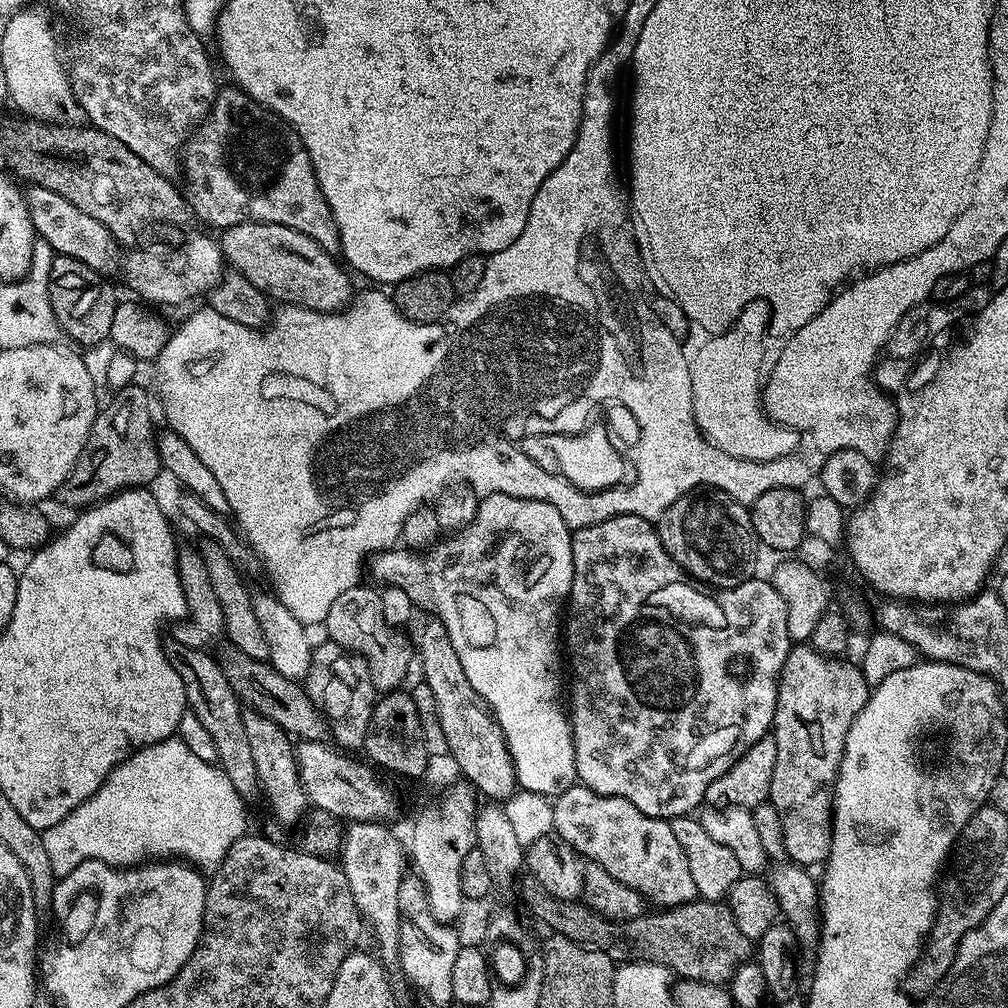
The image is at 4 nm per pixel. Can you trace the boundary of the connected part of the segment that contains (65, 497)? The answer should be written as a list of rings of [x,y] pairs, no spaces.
[[[133,382],[124,388],[115,389],[111,393],[112,401],[101,407],[96,413],[96,420],[88,435],[86,446],[78,458],[78,462],[72,467],[72,472],[58,489],[58,497],[64,504],[69,504],[75,510],[83,509],[116,495],[118,492],[125,492],[128,488],[142,488],[151,485],[151,480],[162,472],[157,444],[158,429],[152,425],[152,404],[148,401],[148,392],[139,388],[139,383]]]

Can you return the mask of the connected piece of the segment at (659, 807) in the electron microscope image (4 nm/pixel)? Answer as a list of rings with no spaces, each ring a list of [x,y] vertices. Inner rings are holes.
[[[615,516],[594,526],[575,529],[572,533],[572,557],[574,574],[572,589],[566,604],[564,640],[567,659],[569,656],[572,662],[570,723],[574,742],[576,779],[583,787],[603,796],[626,798],[626,802],[634,802],[634,806],[638,806],[642,814],[650,814],[659,820],[671,822],[675,816],[695,813],[705,803],[704,791],[723,772],[729,771],[738,749],[746,749],[762,737],[769,735],[772,719],[776,713],[776,682],[780,678],[781,663],[788,657],[789,650],[789,645],[785,643],[788,640],[786,602],[782,602],[782,594],[778,594],[778,590],[774,590],[774,586],[767,579],[749,578],[742,581],[737,588],[729,588],[719,594],[713,594],[697,586],[675,564],[670,554],[666,554],[660,541],[659,531],[654,527],[653,521],[643,520],[641,516]],[[728,660],[752,660],[748,664],[748,677],[743,680],[742,677],[735,676],[731,666],[728,665]]]

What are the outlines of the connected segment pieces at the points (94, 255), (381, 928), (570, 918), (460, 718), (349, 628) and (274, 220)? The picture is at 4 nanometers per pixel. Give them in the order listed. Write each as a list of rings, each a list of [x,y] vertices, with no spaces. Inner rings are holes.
[[[40,184],[29,185],[24,193],[28,217],[39,239],[47,242],[57,255],[72,257],[99,274],[110,276],[118,266],[120,246],[100,222],[83,213],[56,191],[47,190]]]
[[[353,821],[345,829],[340,865],[350,884],[354,902],[361,917],[374,932],[378,958],[385,969],[394,970],[400,963],[400,911],[398,890],[404,879],[402,866],[406,864],[404,850],[395,834],[379,821]]]
[[[528,878],[520,888],[520,896],[526,907],[532,911],[536,920],[541,920],[548,927],[549,933],[565,936],[574,942],[584,944],[587,948],[602,950],[613,962],[639,962],[642,964],[657,964],[668,969],[673,977],[682,980],[697,980],[703,984],[727,985],[728,979],[736,972],[736,967],[750,956],[750,942],[738,930],[731,912],[723,903],[711,900],[695,899],[687,904],[673,904],[656,913],[636,916],[633,920],[608,920],[596,912],[591,912],[579,899],[563,900],[546,894],[546,890],[538,881]]]
[[[428,618],[420,632],[418,644],[418,668],[424,671],[422,683],[430,686],[434,693],[434,706],[438,710],[438,722],[442,722],[442,734],[446,734],[446,746],[450,760],[460,767],[465,781],[481,797],[494,802],[503,802],[517,791],[516,771],[506,746],[506,738],[498,726],[487,704],[470,686],[466,679],[466,670],[458,662],[458,650],[446,634],[446,626],[435,618]],[[484,795],[484,796],[483,796]]]
[[[363,586],[348,588],[346,594],[338,594],[338,598],[334,598],[334,606],[330,606],[322,618],[322,624],[328,627],[327,639],[331,643],[364,659],[377,693],[391,692],[403,685],[400,683],[407,678],[408,667],[414,664],[414,648],[408,645],[407,638],[400,633],[403,631],[384,621],[379,591],[371,592]]]
[[[229,86],[229,88],[221,87],[217,91],[216,99],[212,101],[212,108],[208,112],[206,119],[197,127],[196,131],[188,138],[187,144],[182,149],[182,176],[188,179],[188,188],[186,187],[186,199],[189,208],[192,209],[195,219],[201,220],[204,224],[209,224],[215,230],[223,230],[240,224],[244,220],[257,220],[263,224],[277,224],[278,226],[290,226],[294,230],[298,230],[302,234],[306,234],[310,238],[314,238],[322,246],[322,250],[333,254],[339,253],[340,235],[338,234],[338,226],[334,222],[334,214],[330,210],[330,206],[326,202],[326,198],[322,194],[322,190],[318,186],[318,178],[314,174],[314,166],[310,162],[310,154],[304,149],[304,144],[300,141],[300,137],[292,131],[289,125],[285,124],[279,116],[269,112],[261,104],[255,104],[241,88]]]

